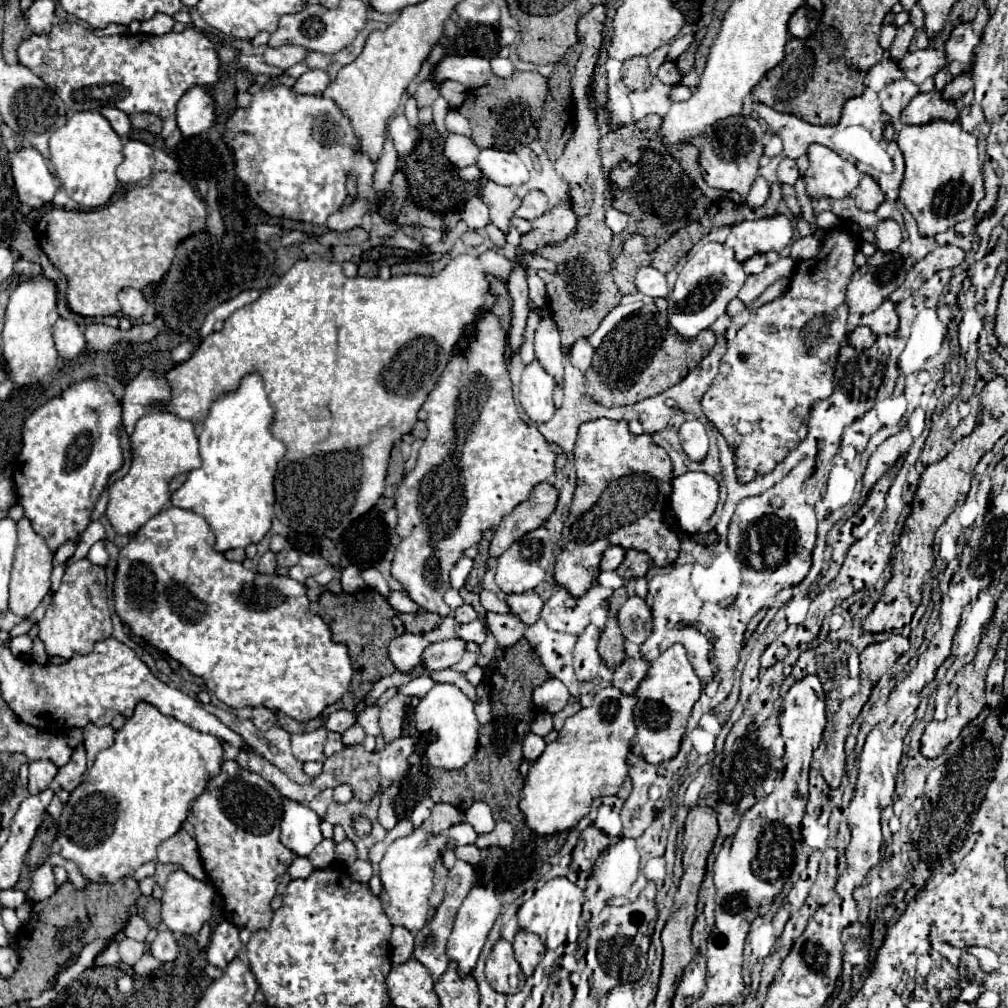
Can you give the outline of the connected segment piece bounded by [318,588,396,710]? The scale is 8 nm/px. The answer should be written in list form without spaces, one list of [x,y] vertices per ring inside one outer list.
[[[370,588],[358,594],[338,594],[338,596],[326,590],[322,592],[318,606],[320,606],[320,618],[330,626],[332,640],[342,642],[348,648],[348,654],[352,660],[354,678],[350,682],[350,692],[346,692],[338,700],[338,708],[352,710],[358,702],[362,702],[368,696],[368,692],[372,690],[370,686],[378,678],[390,676],[394,672],[394,666],[386,656],[386,646],[396,636],[396,630],[392,626],[392,618],[396,616],[396,610],[376,590],[370,590]]]

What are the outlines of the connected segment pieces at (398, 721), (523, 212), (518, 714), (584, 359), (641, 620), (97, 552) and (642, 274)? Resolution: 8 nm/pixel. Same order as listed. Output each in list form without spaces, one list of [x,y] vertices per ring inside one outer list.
[[[396,694],[384,706],[380,706],[380,728],[386,742],[400,738],[402,722],[404,722],[404,694]]]
[[[532,190],[522,198],[520,208],[516,210],[516,216],[526,218],[526,220],[534,220],[538,216],[542,216],[548,210],[548,198],[544,192],[540,190]]]
[[[526,638],[518,640],[512,648],[504,650],[502,658],[498,660],[498,674],[494,674],[490,678],[492,720],[480,730],[480,748],[478,748],[474,760],[470,760],[464,768],[460,768],[460,772],[440,772],[436,768],[430,768],[430,772],[428,772],[430,774],[430,790],[428,792],[430,792],[434,802],[446,802],[446,804],[452,804],[452,806],[460,804],[462,808],[466,808],[470,802],[484,800],[492,808],[492,814],[494,814],[496,822],[506,820],[514,828],[520,828],[520,822],[524,822],[524,816],[518,808],[518,792],[522,788],[522,776],[518,772],[518,766],[520,766],[520,760],[524,758],[522,756],[522,742],[524,742],[526,734],[530,732],[530,724],[534,722],[536,714],[540,714],[540,708],[532,702],[532,692],[546,678],[548,678],[548,672],[546,672],[544,664],[540,662],[536,650],[532,648],[532,644]]]
[[[578,338],[570,350],[570,358],[572,358],[572,366],[580,368],[582,372],[586,372],[592,364],[592,354],[594,354],[594,348],[590,346],[588,338]]]
[[[630,596],[620,608],[618,622],[626,640],[642,644],[652,632],[652,608],[640,596]]]
[[[96,542],[96,544],[90,548],[90,552],[88,552],[86,558],[88,558],[92,564],[106,566],[106,562],[108,562],[108,554],[106,554],[106,548],[104,548],[104,542]]]
[[[650,266],[638,270],[636,286],[638,286],[638,292],[642,292],[648,298],[668,298],[668,294],[670,294],[666,276]]]

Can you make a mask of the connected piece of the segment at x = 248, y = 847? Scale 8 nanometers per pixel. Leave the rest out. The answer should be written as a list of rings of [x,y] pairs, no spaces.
[[[224,760],[220,774],[192,804],[194,838],[204,870],[224,898],[226,918],[238,928],[260,930],[272,920],[270,900],[276,896],[280,878],[296,858],[280,842],[280,792],[262,776]]]

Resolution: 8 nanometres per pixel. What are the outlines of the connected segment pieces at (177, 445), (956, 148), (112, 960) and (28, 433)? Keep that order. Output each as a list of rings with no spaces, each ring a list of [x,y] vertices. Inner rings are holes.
[[[168,412],[144,414],[130,434],[130,444],[134,452],[132,466],[124,478],[116,480],[108,488],[110,498],[106,508],[106,518],[110,520],[116,534],[122,536],[138,532],[152,516],[156,516],[166,506],[166,502],[170,500],[168,484],[174,476],[200,468],[196,426]]]
[[[936,120],[924,126],[904,126],[898,134],[898,148],[902,150],[904,164],[906,164],[904,180],[898,188],[900,200],[916,218],[922,236],[936,236],[938,232],[948,230],[950,226],[970,218],[976,212],[978,202],[984,198],[984,178],[978,160],[976,136],[964,132],[958,122]]]
[[[110,942],[102,954],[98,954],[96,958],[96,966],[110,966],[110,964],[116,964],[120,960],[120,954],[118,954],[118,946],[114,942]]]
[[[84,380],[68,386],[60,396],[48,400],[26,420],[22,428],[22,450],[18,468],[14,472],[14,486],[18,490],[20,506],[24,508],[24,516],[30,518],[34,530],[46,540],[50,552],[54,554],[64,542],[78,544],[80,534],[92,522],[92,510],[102,494],[108,478],[122,468],[122,448],[118,426],[122,422],[120,402],[112,396],[106,384]]]

